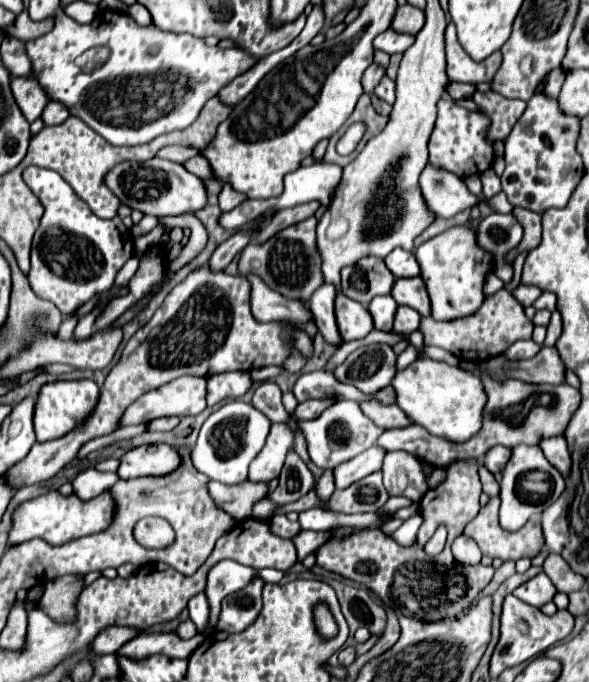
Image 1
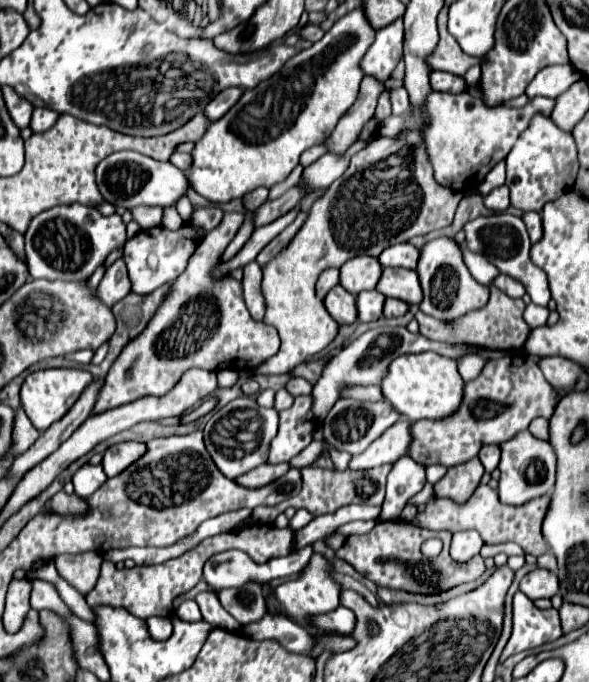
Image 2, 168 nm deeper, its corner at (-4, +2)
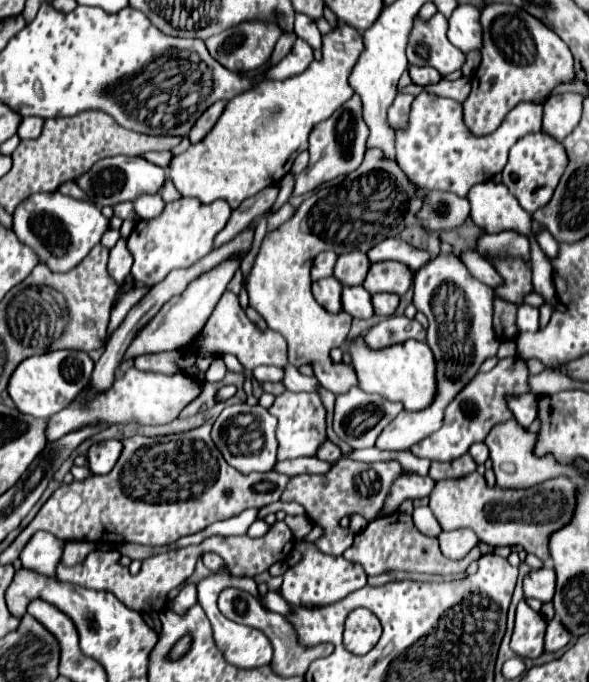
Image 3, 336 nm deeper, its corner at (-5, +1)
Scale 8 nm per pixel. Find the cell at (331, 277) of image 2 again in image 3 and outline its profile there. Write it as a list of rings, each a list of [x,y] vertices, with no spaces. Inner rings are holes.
[[[333,251],[319,253],[319,257],[315,259],[313,269],[311,269],[313,281],[319,281],[323,277],[331,277],[333,275],[333,267],[335,267],[335,259],[337,259],[337,255]]]

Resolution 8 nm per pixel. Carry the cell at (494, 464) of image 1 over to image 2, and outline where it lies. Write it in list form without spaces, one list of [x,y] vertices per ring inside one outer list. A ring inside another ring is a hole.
[[[484,446],[480,452],[478,452],[478,458],[482,462],[482,466],[486,468],[486,472],[492,472],[496,466],[498,466],[498,446]]]

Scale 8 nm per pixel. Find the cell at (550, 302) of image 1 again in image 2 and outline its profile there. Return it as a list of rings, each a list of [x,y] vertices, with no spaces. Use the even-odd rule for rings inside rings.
[[[490,214],[490,216],[466,222],[464,232],[466,232],[466,246],[472,252],[482,254],[502,274],[508,274],[514,280],[522,282],[536,306],[548,306],[552,296],[546,282],[546,274],[530,260],[530,238],[528,238],[522,218],[512,216],[512,214]]]

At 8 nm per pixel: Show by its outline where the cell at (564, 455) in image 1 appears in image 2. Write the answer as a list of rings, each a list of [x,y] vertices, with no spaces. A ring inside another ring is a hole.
[[[536,418],[536,420],[530,422],[528,430],[530,430],[536,438],[548,440],[548,420],[544,420],[544,418]]]

